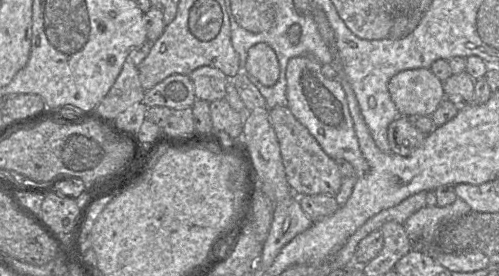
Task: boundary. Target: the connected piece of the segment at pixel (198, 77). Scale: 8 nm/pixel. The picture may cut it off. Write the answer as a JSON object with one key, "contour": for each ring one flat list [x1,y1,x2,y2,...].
{"contour":[[202,66,189,74,196,99,213,102,224,99,229,78,219,69]]}

